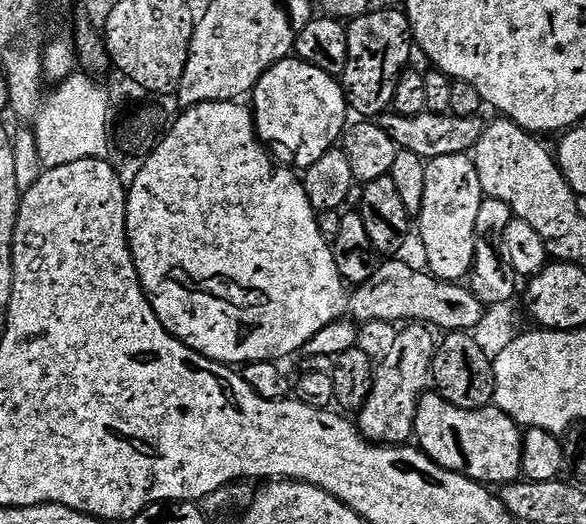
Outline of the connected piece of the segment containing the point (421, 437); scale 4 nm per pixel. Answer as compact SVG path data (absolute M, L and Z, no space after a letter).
M436 392L423 393L414 417L414 440L419 450L442 469L463 474L485 486L503 486L517 481L521 475L523 433L516 422L493 404L478 410L458 409Z

